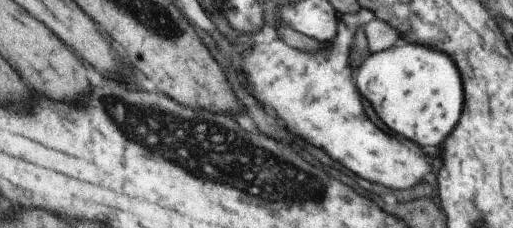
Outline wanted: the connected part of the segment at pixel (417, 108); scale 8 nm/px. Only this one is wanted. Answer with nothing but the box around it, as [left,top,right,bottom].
[355,38,462,146]

